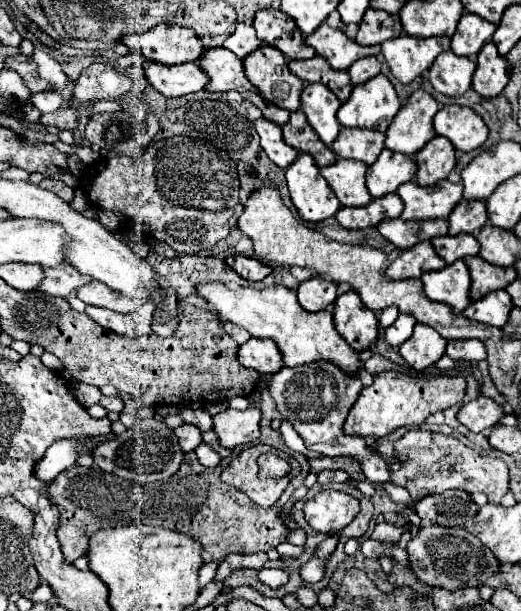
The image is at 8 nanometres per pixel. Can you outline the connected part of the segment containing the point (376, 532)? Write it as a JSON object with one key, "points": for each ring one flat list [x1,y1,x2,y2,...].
{"points":[[382,522,376,525,369,538,373,540,380,540,390,544,398,543,402,532,404,531,405,528,402,529,402,527,396,527,386,522]]}

